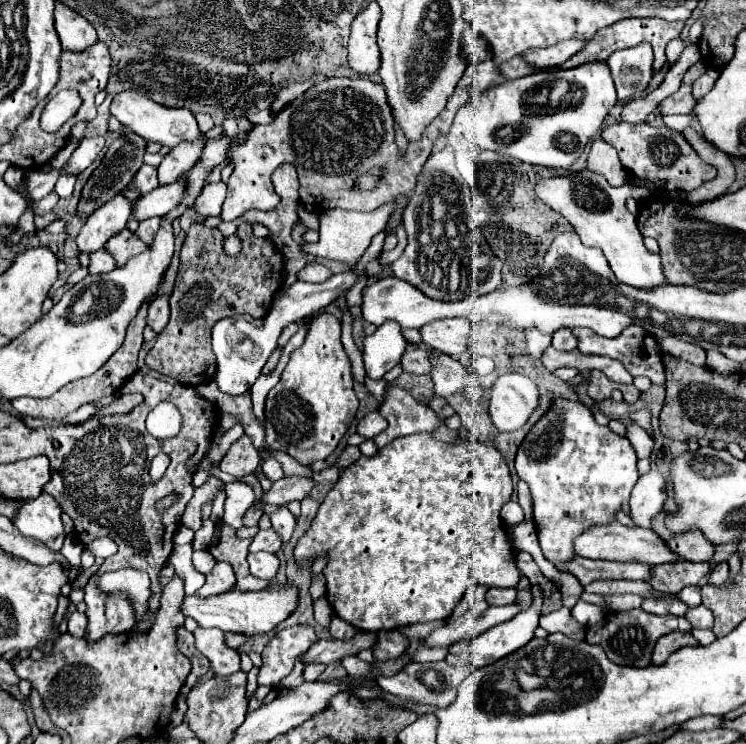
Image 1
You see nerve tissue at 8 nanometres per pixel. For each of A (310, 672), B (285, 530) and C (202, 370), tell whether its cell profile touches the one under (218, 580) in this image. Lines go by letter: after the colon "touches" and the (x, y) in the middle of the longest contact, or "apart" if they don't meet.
A: apart
B: apart
C: apart

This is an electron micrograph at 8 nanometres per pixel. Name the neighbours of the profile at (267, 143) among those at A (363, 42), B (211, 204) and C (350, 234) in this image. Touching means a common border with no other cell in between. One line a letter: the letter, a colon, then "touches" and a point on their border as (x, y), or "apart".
A: touches (364, 76)
B: touches (224, 199)
C: touches (354, 209)

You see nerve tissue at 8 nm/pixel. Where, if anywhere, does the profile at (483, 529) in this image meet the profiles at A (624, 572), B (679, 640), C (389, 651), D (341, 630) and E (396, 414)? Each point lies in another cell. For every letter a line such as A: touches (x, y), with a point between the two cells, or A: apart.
A: apart
B: apart
C: touches (387, 630)
D: touches (345, 621)
E: touches (403, 436)

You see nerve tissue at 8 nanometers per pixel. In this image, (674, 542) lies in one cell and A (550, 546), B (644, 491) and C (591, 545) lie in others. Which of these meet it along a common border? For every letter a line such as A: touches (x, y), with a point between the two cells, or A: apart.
A: apart
B: touches (654, 517)
C: touches (665, 543)

